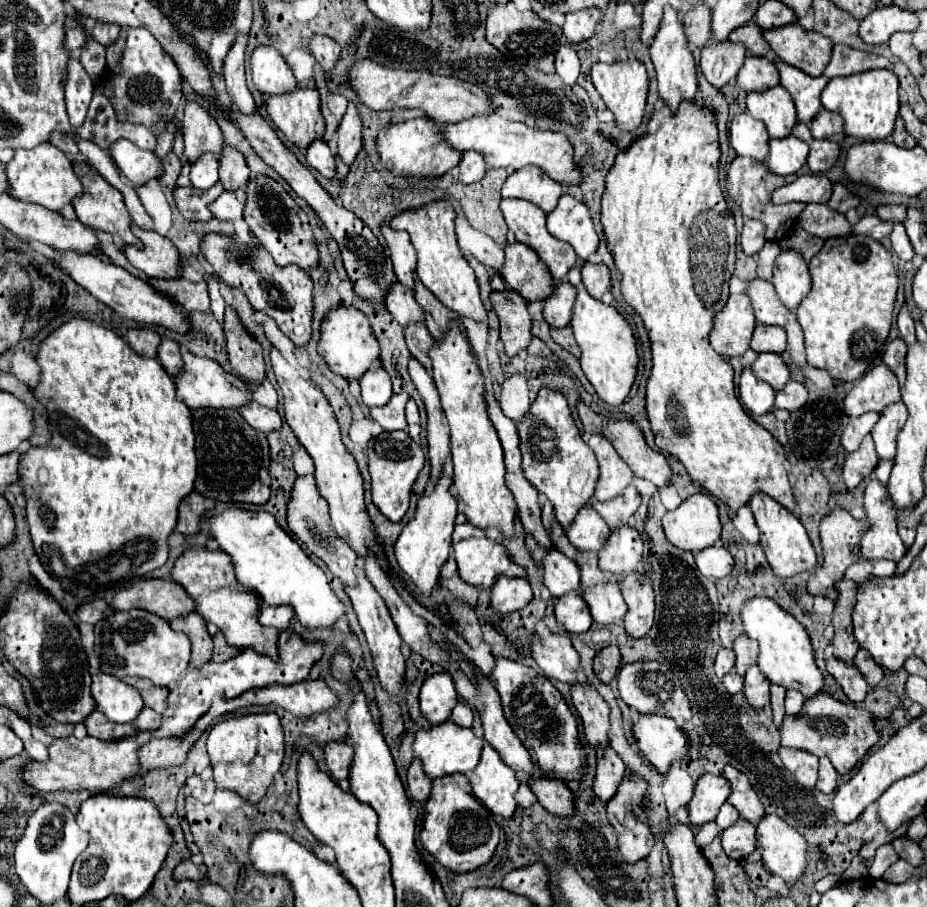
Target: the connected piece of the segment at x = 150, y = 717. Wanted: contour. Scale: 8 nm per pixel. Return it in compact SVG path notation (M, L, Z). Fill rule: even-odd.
M144 707L142 711L140 711L140 715L134 719L134 727L138 729L138 731L154 731L154 729L158 729L158 725L160 725L160 715L158 713L154 713L152 709L148 709L148 707Z

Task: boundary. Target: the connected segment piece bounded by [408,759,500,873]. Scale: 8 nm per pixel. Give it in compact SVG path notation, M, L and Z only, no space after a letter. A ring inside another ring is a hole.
M414 759L408 769L408 789L414 801L426 803L424 825L420 833L422 847L448 871L470 873L486 865L498 845L500 829L492 819L492 813L472 797L472 787L462 773L446 775L440 779L426 779L420 759ZM432 787L432 791L430 791ZM430 795L430 797L428 797ZM428 799L428 801L426 801Z

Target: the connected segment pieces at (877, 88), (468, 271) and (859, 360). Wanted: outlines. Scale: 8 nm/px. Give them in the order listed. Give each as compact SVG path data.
M874 69L852 77L836 77L822 91L822 107L844 119L846 137L862 141L884 141L894 131L894 119L900 109L898 79L890 69Z
M436 201L416 211L404 211L402 215L390 221L390 227L396 231L408 231L414 249L418 251L418 279L432 291L432 295L444 305L458 313L462 319L474 319L486 323L486 311L478 295L478 285L472 267L468 267L464 255L456 245L454 233L454 207L448 201Z
M848 235L828 239L808 267L812 291L796 309L798 323L804 331L806 361L810 367L828 371L834 379L860 379L882 353L892 325L898 293L898 275L892 255L882 243L870 237Z

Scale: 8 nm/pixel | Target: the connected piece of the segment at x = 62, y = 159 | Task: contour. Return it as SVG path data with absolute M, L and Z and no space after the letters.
M40 143L34 149L18 149L12 161L6 163L8 175L8 193L14 199L22 199L26 203L36 203L52 211L60 211L60 207L68 205L76 195L82 193L80 177L72 169L72 161L54 145Z

